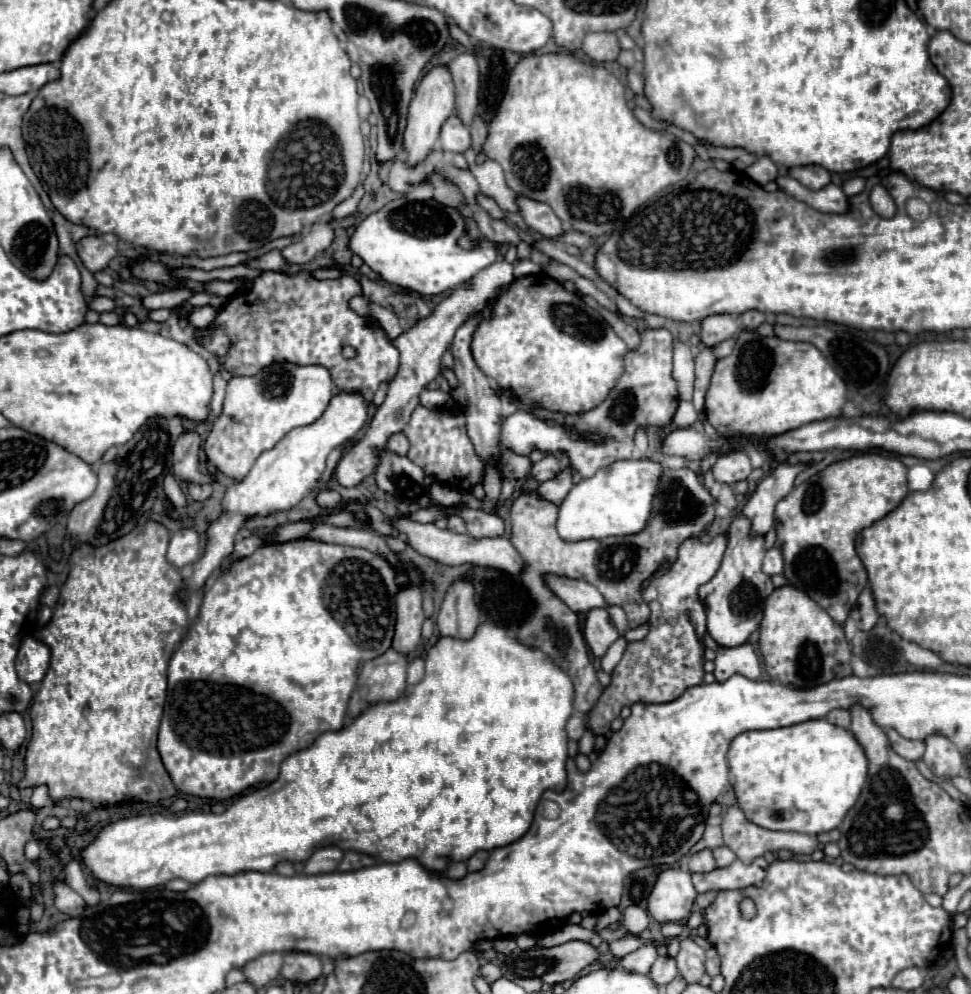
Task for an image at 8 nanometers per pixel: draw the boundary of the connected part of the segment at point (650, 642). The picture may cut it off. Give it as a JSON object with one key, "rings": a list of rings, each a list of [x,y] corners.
{"rings":[[[718,534],[712,538],[710,544],[700,546],[700,540],[686,540],[678,552],[678,560],[672,564],[670,572],[662,576],[654,576],[646,588],[642,588],[642,598],[650,606],[650,632],[644,640],[628,644],[620,664],[612,672],[612,682],[608,688],[604,688],[598,704],[588,712],[588,728],[594,734],[604,734],[608,730],[610,720],[620,716],[620,710],[624,706],[632,706],[636,702],[672,702],[676,700],[686,688],[692,688],[702,682],[704,678],[704,604],[700,602],[698,588],[714,578],[714,574],[720,568],[724,550],[728,544],[728,534]]]}

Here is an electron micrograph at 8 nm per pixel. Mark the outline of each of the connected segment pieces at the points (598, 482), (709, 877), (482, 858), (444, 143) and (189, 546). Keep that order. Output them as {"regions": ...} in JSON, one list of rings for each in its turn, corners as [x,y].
{"regions":[[[[624,460],[600,468],[592,478],[572,486],[558,510],[556,530],[566,542],[600,540],[608,536],[628,536],[640,532],[650,518],[650,504],[662,464],[652,460]]],[[[758,858],[754,864],[742,864],[740,860],[734,860],[734,864],[726,868],[716,868],[708,874],[694,874],[694,886],[698,892],[710,892],[710,890],[746,890],[750,886],[762,886],[766,878],[766,860]]],[[[482,850],[482,852],[476,852],[476,854],[466,862],[466,866],[468,866],[470,872],[480,872],[480,870],[484,868],[486,860],[488,860],[488,852]]],[[[450,116],[442,126],[438,146],[446,152],[466,152],[470,148],[470,132],[458,116]]],[[[192,528],[178,530],[168,546],[168,562],[176,568],[194,564],[200,556],[200,538]]]]}

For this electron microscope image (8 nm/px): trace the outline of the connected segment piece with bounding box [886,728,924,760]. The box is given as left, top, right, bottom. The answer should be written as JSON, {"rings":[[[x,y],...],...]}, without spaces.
{"rings":[[[886,730],[886,734],[888,734],[888,740],[890,740],[890,744],[892,744],[892,748],[902,756],[902,758],[906,758],[906,760],[918,760],[920,756],[914,756],[912,752],[916,752],[918,750],[918,754],[920,754],[920,750],[924,750],[924,748],[920,748],[920,744],[924,744],[924,742],[914,742],[914,740],[908,740],[908,738],[904,738],[904,736],[900,736],[896,730]]]}

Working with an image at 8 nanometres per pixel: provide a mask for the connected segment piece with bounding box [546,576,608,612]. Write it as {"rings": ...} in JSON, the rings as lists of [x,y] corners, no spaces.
{"rings":[[[548,576],[546,582],[552,588],[552,592],[560,600],[564,600],[574,612],[588,612],[594,608],[606,608],[608,606],[604,596],[592,584],[586,584],[584,580]]]}

